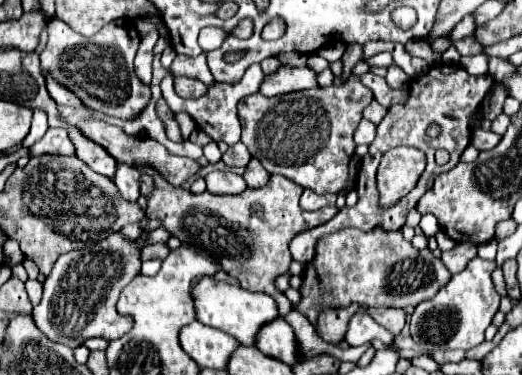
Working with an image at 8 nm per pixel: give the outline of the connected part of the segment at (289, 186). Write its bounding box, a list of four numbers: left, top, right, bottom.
[147,175,337,317]

